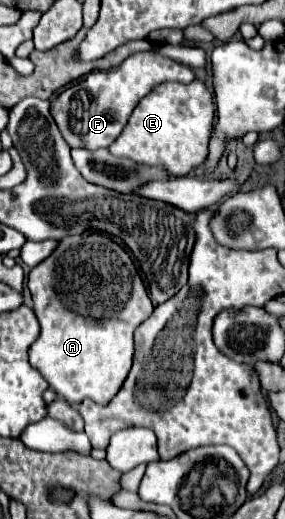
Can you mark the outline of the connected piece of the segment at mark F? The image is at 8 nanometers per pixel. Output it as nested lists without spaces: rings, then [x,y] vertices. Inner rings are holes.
[[[155,51],[133,53],[119,67],[107,71],[91,71],[83,81],[67,87],[51,101],[49,111],[53,113],[53,119],[69,147],[109,147],[121,135],[137,101],[147,95],[155,85],[163,81],[191,83],[193,79],[195,73],[191,67],[185,67],[165,55],[159,55]]]

